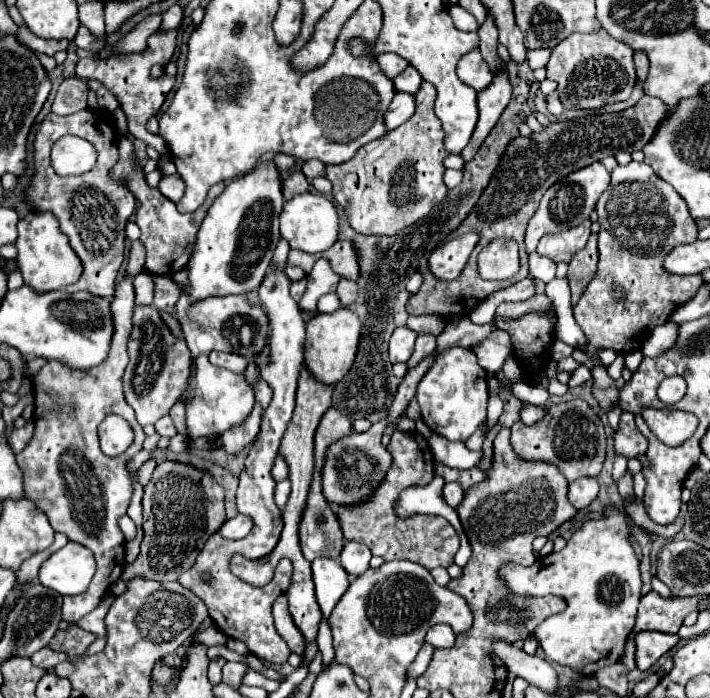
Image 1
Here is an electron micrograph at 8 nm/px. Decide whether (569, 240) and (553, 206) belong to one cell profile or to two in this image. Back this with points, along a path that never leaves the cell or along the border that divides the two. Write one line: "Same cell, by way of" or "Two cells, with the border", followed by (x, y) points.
Two cells, with the border (537, 252), (537, 246), (542, 237), (567, 231), (589, 220)

